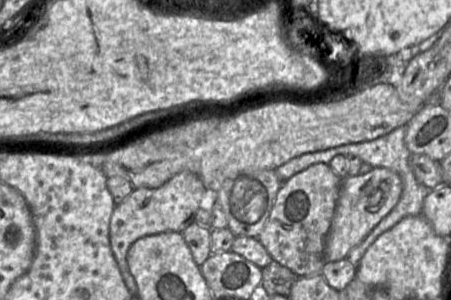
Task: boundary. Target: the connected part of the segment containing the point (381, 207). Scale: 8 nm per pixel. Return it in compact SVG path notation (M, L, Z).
M375 167L364 175L341 178L340 195L325 239L325 251L323 253L325 261L335 262L345 259L350 250L361 243L396 206L402 190L401 177L384 167Z

